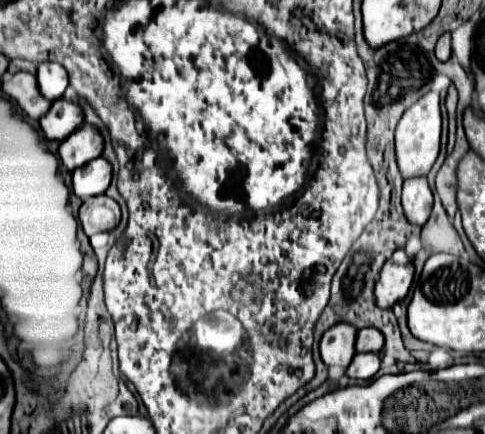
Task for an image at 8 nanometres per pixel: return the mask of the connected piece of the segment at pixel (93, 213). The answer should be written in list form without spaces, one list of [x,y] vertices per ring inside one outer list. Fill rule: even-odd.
[[[96,195],[82,203],[78,219],[88,237],[100,231],[112,231],[120,223],[120,207],[114,199]]]

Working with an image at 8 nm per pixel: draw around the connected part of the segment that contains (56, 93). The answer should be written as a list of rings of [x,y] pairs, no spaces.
[[[50,61],[40,63],[36,79],[38,79],[40,95],[44,95],[48,101],[60,99],[68,87],[68,75],[64,67],[60,67],[58,63],[50,63]]]

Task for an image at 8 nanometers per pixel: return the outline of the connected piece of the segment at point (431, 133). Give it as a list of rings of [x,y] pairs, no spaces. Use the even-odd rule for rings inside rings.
[[[430,91],[428,95],[422,95],[408,111],[404,111],[398,127],[396,127],[396,161],[400,167],[400,173],[404,179],[408,177],[418,177],[418,175],[428,175],[432,169],[438,149],[440,149],[440,99],[436,91]]]

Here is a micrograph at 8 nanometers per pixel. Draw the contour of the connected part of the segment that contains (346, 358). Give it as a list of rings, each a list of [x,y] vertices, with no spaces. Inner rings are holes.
[[[338,323],[324,333],[320,341],[320,355],[322,361],[332,367],[338,365],[346,369],[354,357],[354,339],[356,339],[356,329],[346,323]]]

